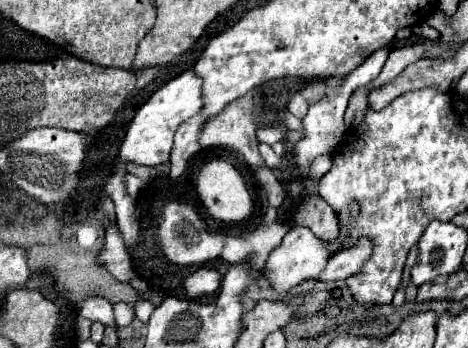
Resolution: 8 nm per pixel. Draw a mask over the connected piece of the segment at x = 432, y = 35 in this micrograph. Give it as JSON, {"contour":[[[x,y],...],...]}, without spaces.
{"contour":[[[426,22],[412,26],[411,30],[416,35],[422,36],[425,39],[435,39],[440,35],[437,30],[430,27]]]}

